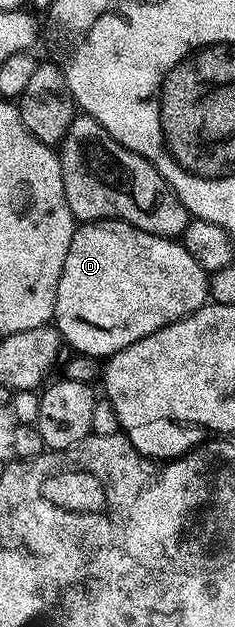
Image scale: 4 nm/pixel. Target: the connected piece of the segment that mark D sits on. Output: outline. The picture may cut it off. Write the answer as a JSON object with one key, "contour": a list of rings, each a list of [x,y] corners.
{"contour":[[[96,219],[93,223],[81,222],[70,241],[70,249],[66,253],[66,265],[62,265],[62,277],[58,277],[58,293],[54,301],[54,326],[59,331],[61,340],[67,346],[69,343],[73,347],[71,349],[73,352],[93,357],[111,357],[122,349],[134,345],[134,341],[142,341],[142,337],[150,337],[150,333],[158,333],[158,329],[194,313],[209,302],[209,278],[209,272],[204,271],[202,265],[198,265],[198,261],[190,257],[190,253],[186,253],[183,242],[176,239],[163,239],[154,233],[146,233],[134,225],[124,223],[121,219]]]}

